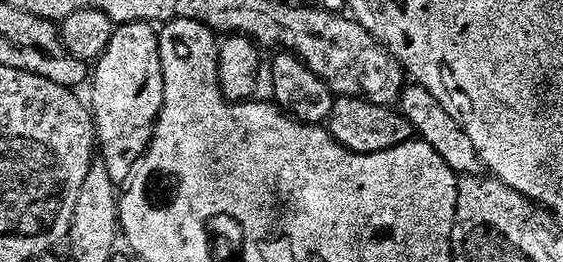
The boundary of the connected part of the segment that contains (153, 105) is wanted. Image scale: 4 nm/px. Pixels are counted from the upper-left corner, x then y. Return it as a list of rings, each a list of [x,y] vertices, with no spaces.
[[[127,21],[118,24],[114,28],[110,41],[107,42],[107,47],[103,51],[103,55],[97,58],[91,69],[91,82],[93,81],[93,90],[89,93],[89,101],[87,97],[87,105],[93,115],[93,131],[95,134],[95,145],[99,150],[99,160],[107,167],[107,175],[111,177],[115,183],[128,182],[130,175],[133,173],[133,168],[137,166],[137,161],[149,148],[149,141],[153,138],[153,125],[157,122],[157,116],[161,110],[163,103],[163,63],[159,59],[159,43],[157,42],[158,30],[154,28],[148,21]]]

